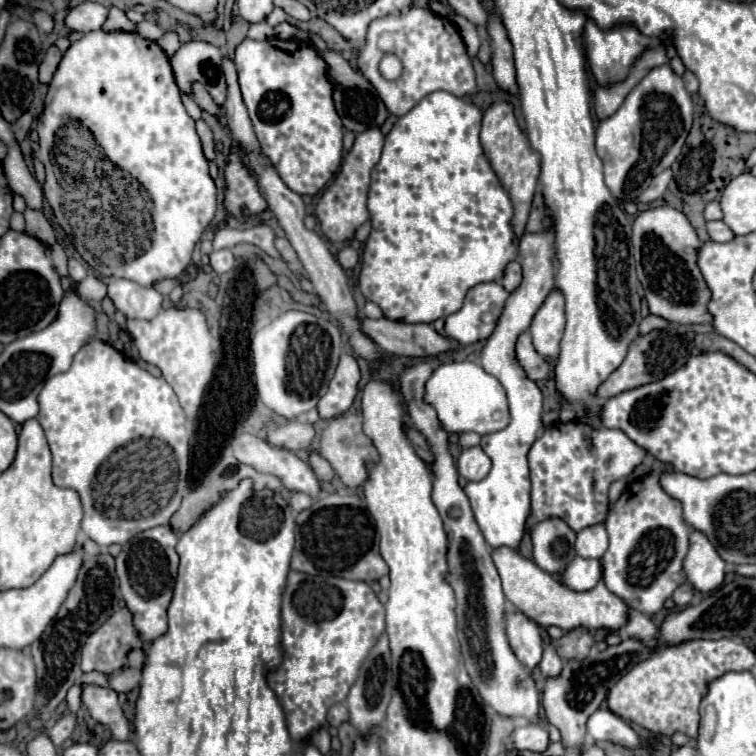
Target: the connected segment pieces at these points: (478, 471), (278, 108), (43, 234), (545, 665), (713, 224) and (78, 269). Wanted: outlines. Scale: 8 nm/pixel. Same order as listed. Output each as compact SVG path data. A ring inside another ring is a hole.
M469 447L469 449L463 449L463 453L459 455L457 469L459 469L459 475L467 481L481 481L487 477L491 469L491 459L481 447Z
M245 39L237 47L233 61L237 65L243 101L249 109L249 117L253 121L263 153L271 159L271 163L275 165L281 179L291 191L299 195L319 193L337 173L343 155L343 125L333 105L333 83L327 79L329 65L321 61L321 55L311 43L299 39L277 39L277 47L271 41Z
M25 209L25 221L27 221L27 233L31 237L37 237L43 245L53 245L55 243L55 233L53 227L49 225L49 221L45 219L43 211L33 211L33 209Z
M551 643L545 645L543 659L541 659L541 663L539 663L541 675L543 675L543 677L557 677L557 673L561 673L561 665L563 665L563 659L557 655L555 647L553 647Z
M707 221L707 233L711 237L711 241L731 241L735 235L733 231L723 223L723 221Z
M69 259L69 275L71 275L71 279L73 279L73 287L75 287L77 281L81 281L81 279L87 275L87 271L85 271L85 267L83 267L81 261L77 261L77 259Z

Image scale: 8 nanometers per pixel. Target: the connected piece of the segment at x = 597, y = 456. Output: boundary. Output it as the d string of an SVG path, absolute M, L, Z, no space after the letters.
M579 421L547 427L529 451L533 489L527 527L535 527L545 517L561 517L573 531L603 523L607 517L609 485L631 475L643 463L645 455L645 449L617 429L591 429Z

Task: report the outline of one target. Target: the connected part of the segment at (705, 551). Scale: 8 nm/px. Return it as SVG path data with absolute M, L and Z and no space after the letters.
M699 531L691 533L683 569L687 575L687 583L701 593L719 589L725 577L725 561L717 555L709 539Z

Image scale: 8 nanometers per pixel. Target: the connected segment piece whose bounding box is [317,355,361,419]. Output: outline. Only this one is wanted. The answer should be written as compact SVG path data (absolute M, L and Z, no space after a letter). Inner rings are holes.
M341 355L339 367L335 371L335 377L329 383L327 393L321 397L317 409L321 419L333 419L341 413L345 413L357 391L359 391L359 381L361 381L361 371L353 355Z

